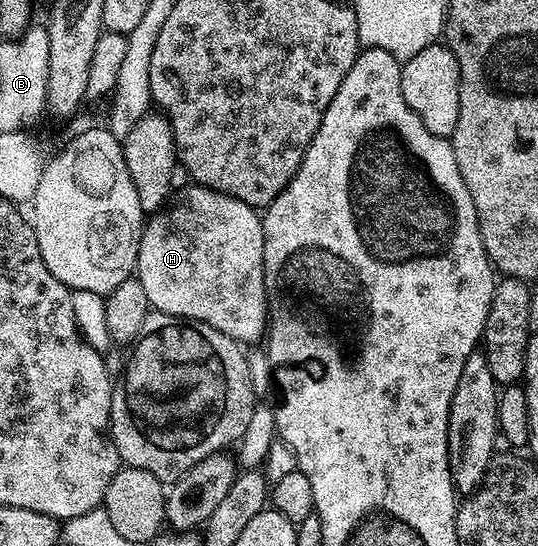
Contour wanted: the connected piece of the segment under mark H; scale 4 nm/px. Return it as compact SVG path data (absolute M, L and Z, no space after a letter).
M193 187L189 193L189 205L177 205L170 211L169 217L153 215L148 218L141 235L141 246L138 248L138 259L135 270L137 280L143 283L143 291L147 291L147 299L150 306L156 312L166 313L172 317L183 317L190 321L202 321L211 327L215 327L223 335L227 335L233 341L246 343L245 341L257 341L267 333L267 306L265 304L265 227L263 217L254 206L243 203L234 197L228 197L226 193L217 193L214 189L202 189Z

